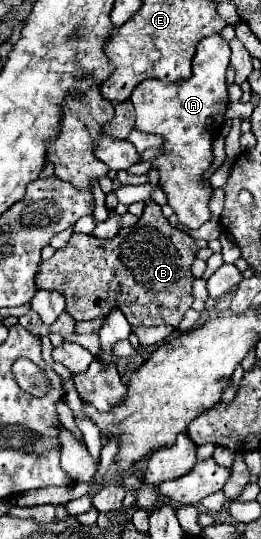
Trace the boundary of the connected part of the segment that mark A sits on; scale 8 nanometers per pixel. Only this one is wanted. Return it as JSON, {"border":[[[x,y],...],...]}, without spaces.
{"border":[[[217,33],[209,35],[197,45],[191,79],[167,85],[159,79],[145,79],[131,95],[131,103],[137,115],[137,129],[165,137],[165,155],[155,157],[153,167],[157,167],[161,173],[159,183],[167,195],[167,203],[171,205],[177,219],[189,229],[199,229],[205,221],[211,219],[209,201],[213,197],[213,187],[203,185],[203,175],[213,163],[211,145],[221,131],[223,115],[229,105],[225,81],[229,55],[229,43]]]}

